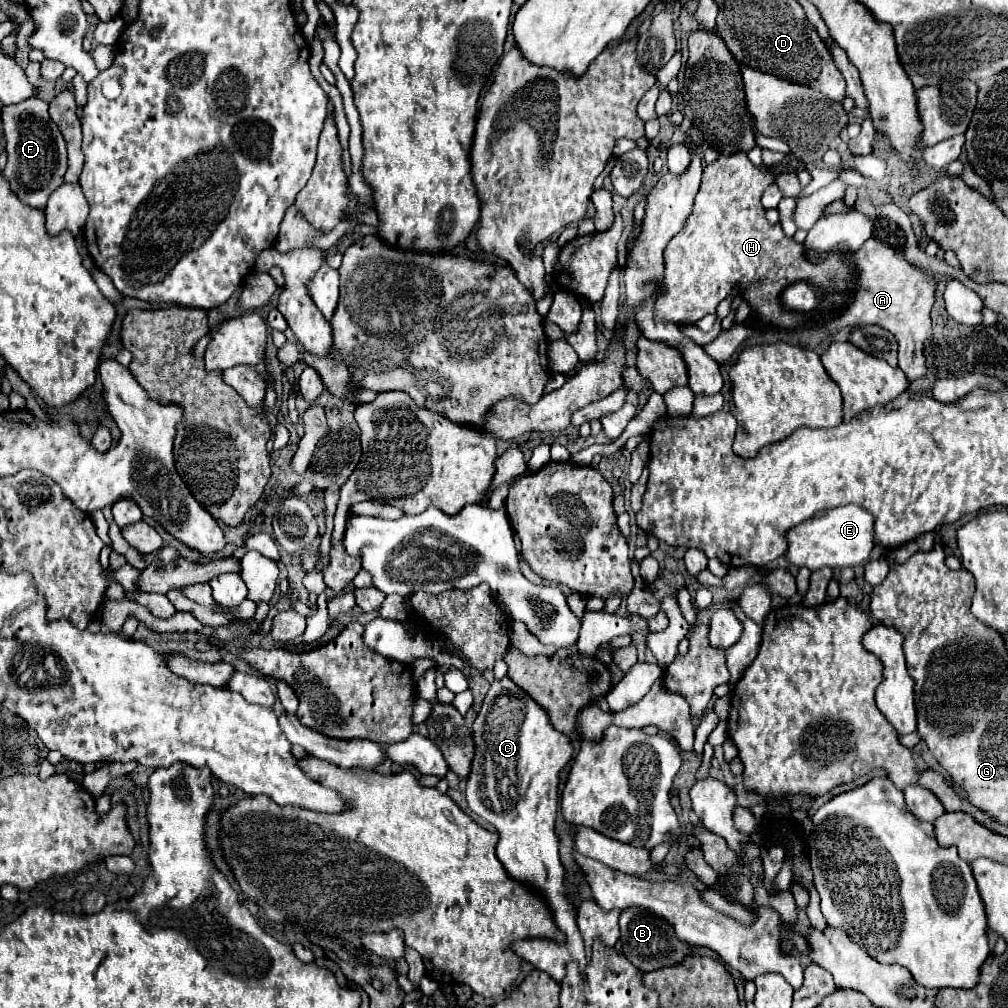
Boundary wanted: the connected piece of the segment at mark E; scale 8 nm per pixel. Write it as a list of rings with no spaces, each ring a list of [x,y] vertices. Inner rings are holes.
[[[854,503],[818,511],[814,517],[790,529],[786,557],[798,567],[808,567],[810,571],[822,567],[856,567],[868,559],[874,549],[874,515]]]

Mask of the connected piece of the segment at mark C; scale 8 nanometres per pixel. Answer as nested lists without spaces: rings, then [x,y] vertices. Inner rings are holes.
[[[510,677],[492,681],[492,687],[490,687],[490,691],[482,703],[482,709],[472,725],[472,733],[474,733],[478,757],[474,757],[472,773],[466,781],[468,805],[484,821],[488,821],[496,827],[498,837],[500,837],[500,841],[496,845],[496,855],[498,855],[500,863],[504,865],[506,873],[514,881],[520,881],[520,883],[524,881],[530,889],[534,889],[536,893],[542,895],[542,899],[546,901],[546,905],[550,907],[550,911],[554,915],[554,921],[558,923],[558,929],[562,929],[562,933],[566,935],[564,943],[536,937],[536,939],[524,939],[524,941],[520,941],[518,947],[510,947],[510,949],[524,961],[532,963],[536,969],[540,969],[540,971],[548,973],[550,977],[556,977],[556,981],[560,981],[566,973],[566,963],[570,963],[570,961],[578,961],[580,965],[586,963],[584,941],[582,941],[582,935],[576,925],[574,905],[568,901],[568,897],[564,893],[566,891],[564,865],[558,855],[558,837],[554,833],[554,821],[556,821],[556,813],[558,813],[558,783],[560,783],[558,773],[572,759],[574,749],[570,745],[570,739],[550,725],[546,711],[524,689],[520,689]]]

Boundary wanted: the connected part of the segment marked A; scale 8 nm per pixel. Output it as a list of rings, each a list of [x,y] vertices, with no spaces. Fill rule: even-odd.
[[[870,239],[854,253],[854,263],[858,267],[858,291],[852,301],[842,309],[840,315],[826,317],[816,325],[826,331],[836,331],[846,325],[880,325],[894,333],[898,341],[898,367],[906,373],[908,381],[916,381],[926,373],[926,361],[922,355],[924,341],[930,341],[930,309],[934,305],[936,279],[922,273],[918,267],[910,265],[906,259],[896,257],[894,249]]]

